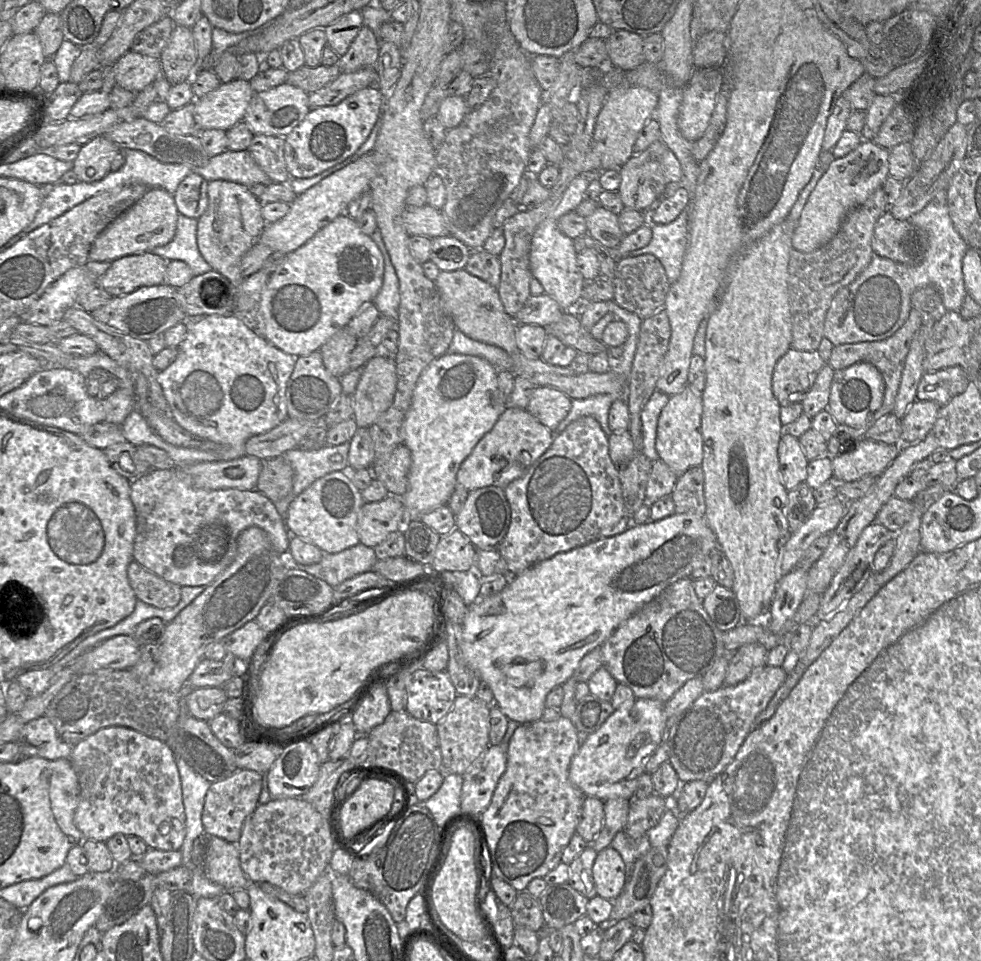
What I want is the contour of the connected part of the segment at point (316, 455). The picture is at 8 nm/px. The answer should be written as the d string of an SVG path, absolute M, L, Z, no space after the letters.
M346 442L337 446L322 445L317 449L297 448L281 455L294 470L292 492L285 498L274 502L284 521L293 499L315 480L335 471L349 472L349 450L350 442Z

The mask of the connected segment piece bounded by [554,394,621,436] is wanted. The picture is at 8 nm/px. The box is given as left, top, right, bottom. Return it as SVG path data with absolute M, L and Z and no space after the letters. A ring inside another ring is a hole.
M597 394L584 399L572 399L567 416L559 423L554 434L561 433L571 422L583 416L593 417L601 426L603 432L610 436L608 413L611 404L621 395Z

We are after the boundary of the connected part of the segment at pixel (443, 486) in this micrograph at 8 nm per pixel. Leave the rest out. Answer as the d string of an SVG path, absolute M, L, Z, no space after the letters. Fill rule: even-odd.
M445 353L423 370L401 428L403 444L410 450L412 458L407 490L401 497L406 521L420 520L424 514L448 504L461 464L480 439L493 428L508 405L509 399L504 398L498 388L498 371L483 358Z

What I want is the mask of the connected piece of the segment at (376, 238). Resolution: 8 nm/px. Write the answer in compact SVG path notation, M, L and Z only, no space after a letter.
M377 229L371 235L371 238L380 249L384 258L383 284L372 302L378 308L380 315L398 322L400 305L399 280L380 231Z

